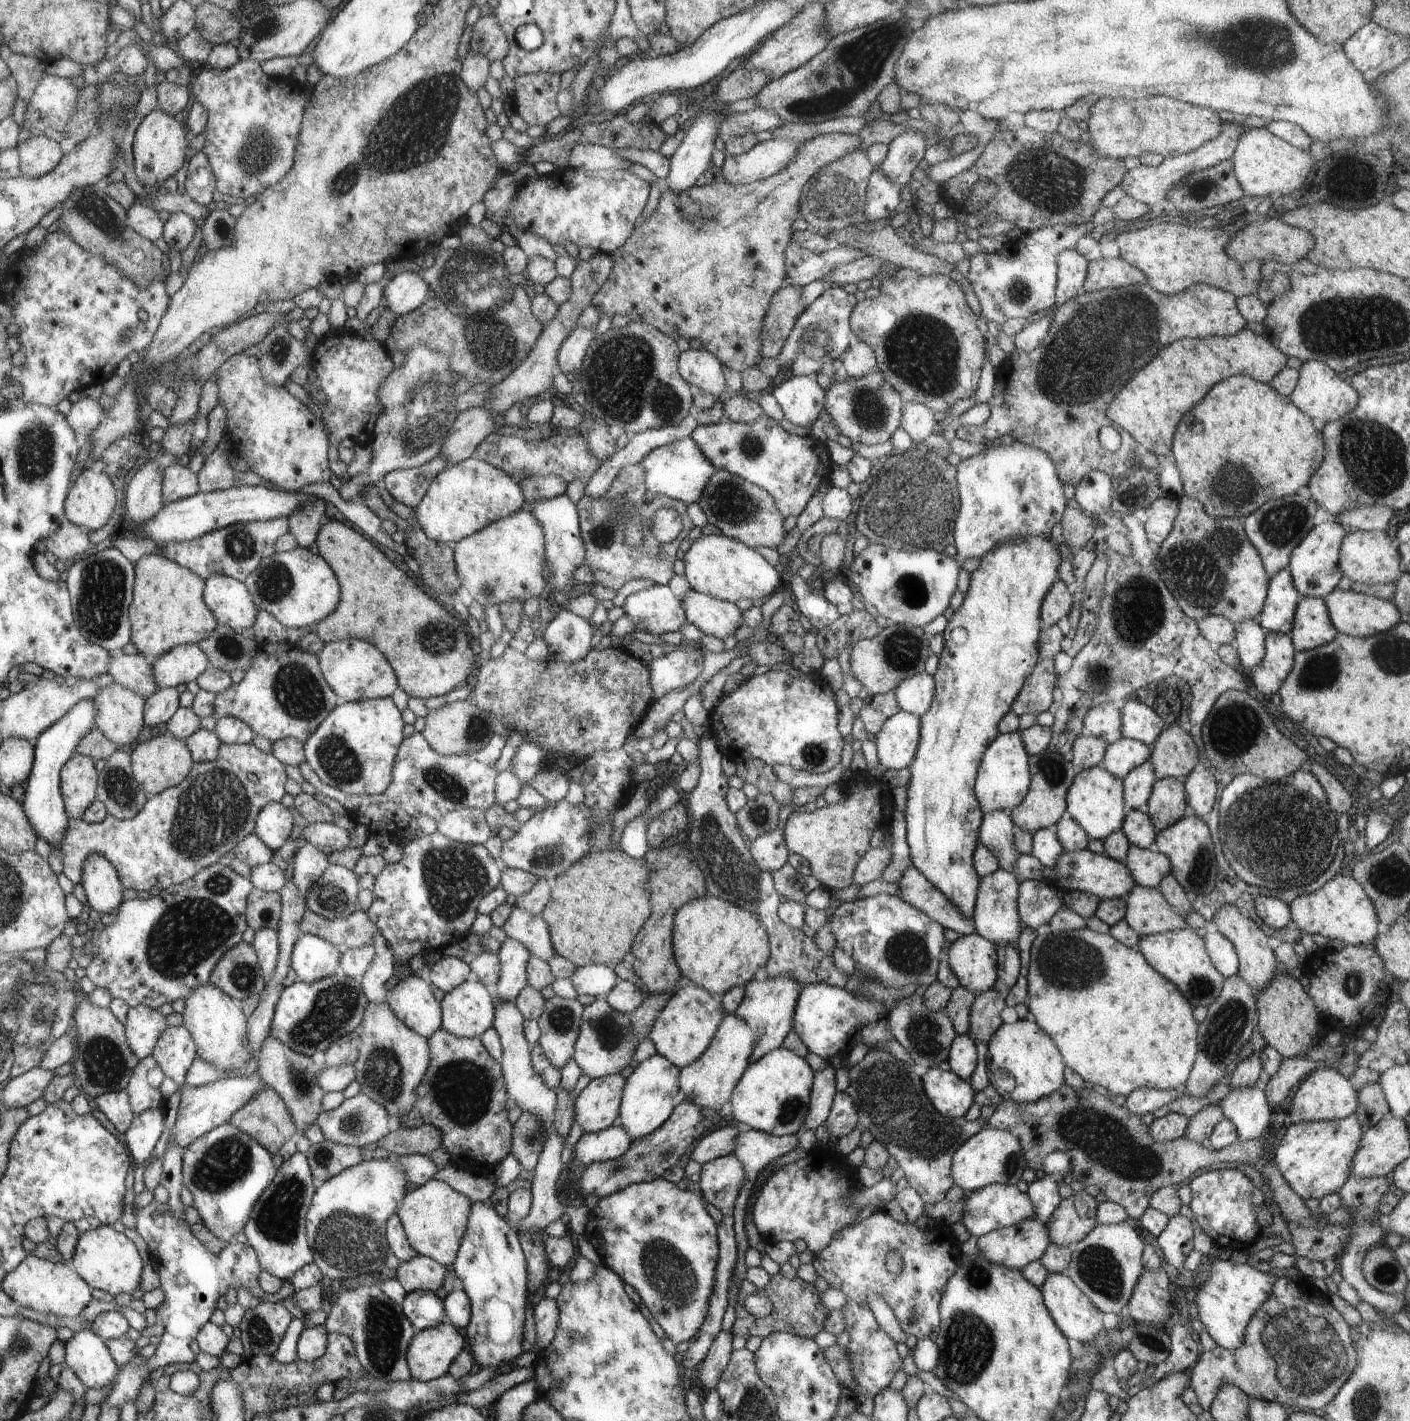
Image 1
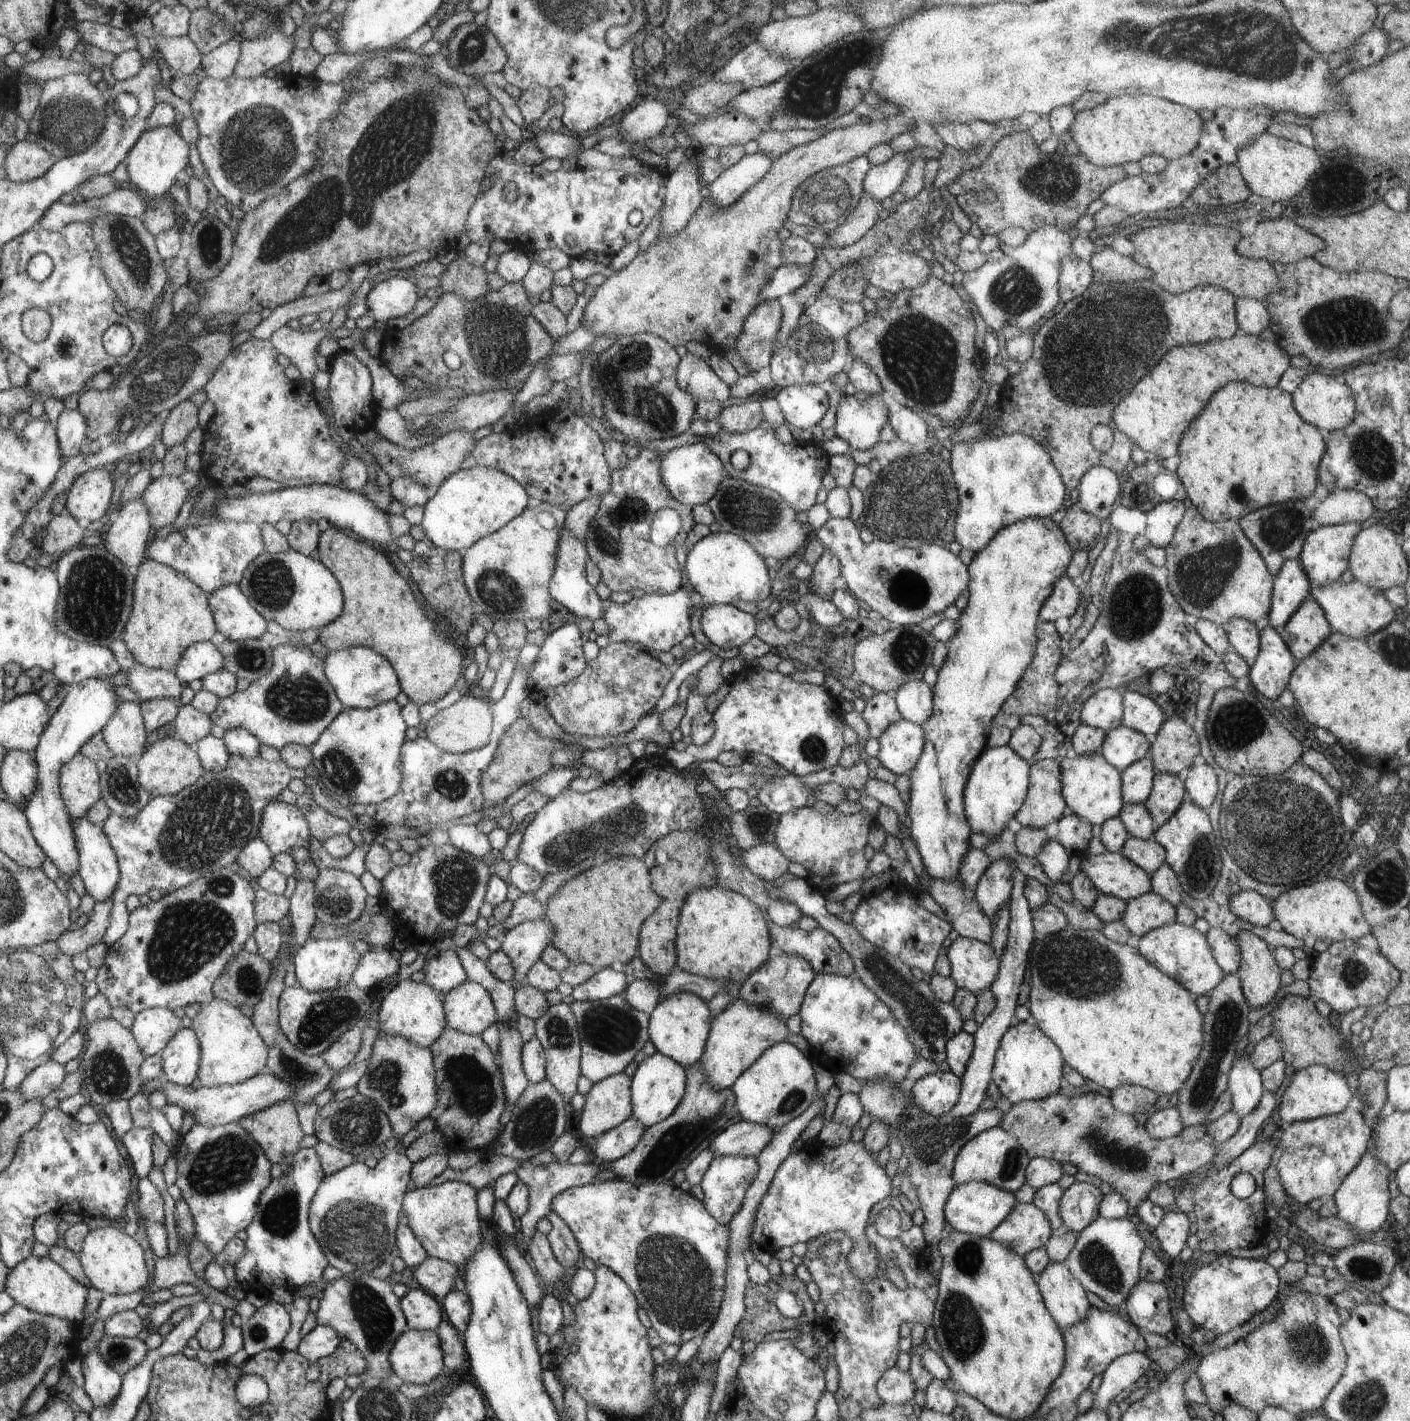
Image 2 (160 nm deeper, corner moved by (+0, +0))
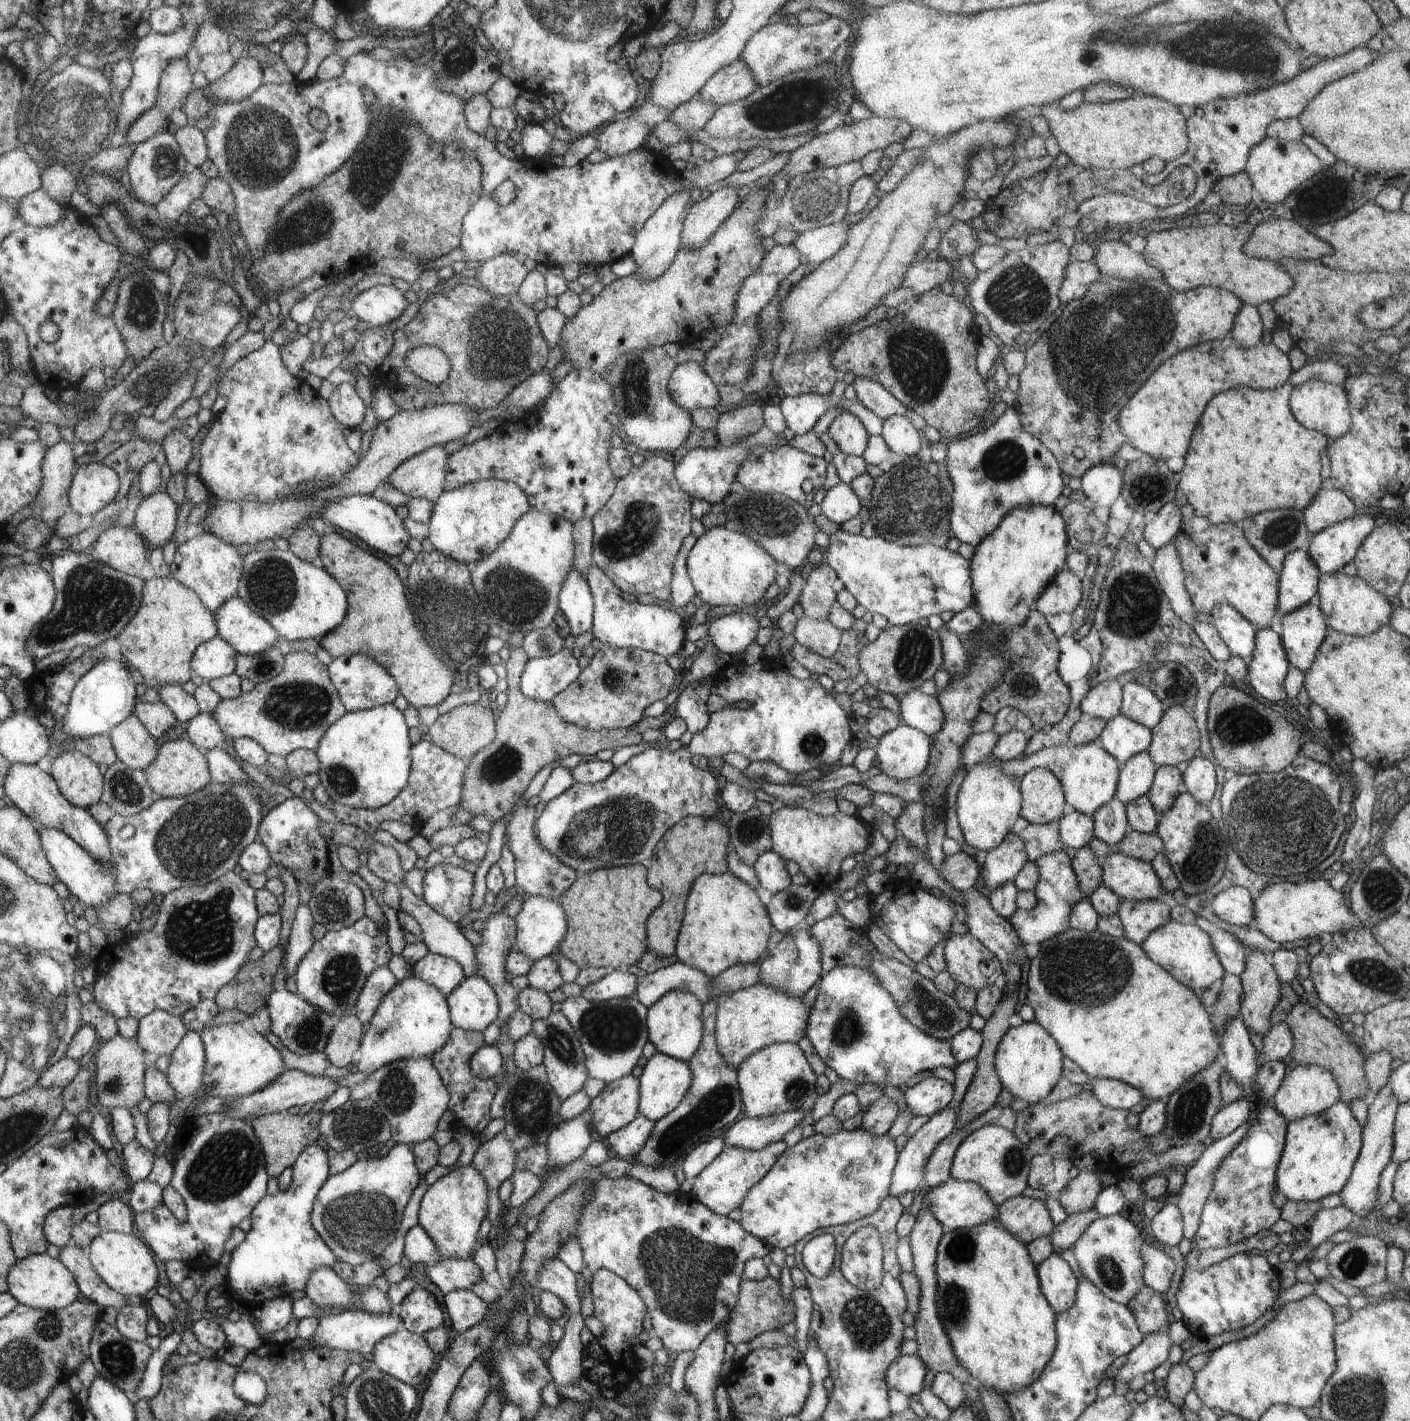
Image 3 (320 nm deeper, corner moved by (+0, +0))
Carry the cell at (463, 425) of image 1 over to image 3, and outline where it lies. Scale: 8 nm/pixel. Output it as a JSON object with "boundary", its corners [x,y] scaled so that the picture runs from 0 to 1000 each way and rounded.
{"boundary":[[[306,314],[300,317],[299,319],[295,319],[294,322],[291,322],[289,324],[287,324],[285,327],[283,327],[283,329],[275,336],[274,341],[291,350],[304,352],[309,354],[316,345],[318,322],[318,319],[315,314]]]}

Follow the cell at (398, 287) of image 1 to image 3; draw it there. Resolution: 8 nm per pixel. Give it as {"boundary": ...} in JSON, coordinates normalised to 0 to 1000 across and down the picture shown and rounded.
{"boundary":[[[267,201],[255,205],[249,213],[249,222],[264,230],[274,229],[291,217],[287,206],[278,201]]]}

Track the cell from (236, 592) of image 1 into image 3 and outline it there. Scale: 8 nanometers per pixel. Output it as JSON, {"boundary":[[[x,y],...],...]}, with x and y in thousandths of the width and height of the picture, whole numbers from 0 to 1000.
{"boundary":[[[165,420],[152,431],[155,447],[170,461],[186,460],[197,455],[197,444],[170,420]]]}

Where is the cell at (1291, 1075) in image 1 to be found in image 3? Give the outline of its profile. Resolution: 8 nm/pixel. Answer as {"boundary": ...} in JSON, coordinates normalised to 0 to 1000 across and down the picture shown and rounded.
{"boundary":[[[884,789],[880,791],[877,795],[874,795],[871,799],[861,803],[860,805],[855,806],[851,815],[847,819],[845,819],[839,824],[840,827],[840,833],[838,834],[838,837],[830,842],[829,844],[838,852],[839,859],[839,870],[845,873],[848,871],[848,866],[850,863],[852,858],[852,853],[857,843],[859,835],[860,834],[860,829],[862,823],[865,819],[865,817],[879,804],[879,802],[884,797],[886,791]]]}

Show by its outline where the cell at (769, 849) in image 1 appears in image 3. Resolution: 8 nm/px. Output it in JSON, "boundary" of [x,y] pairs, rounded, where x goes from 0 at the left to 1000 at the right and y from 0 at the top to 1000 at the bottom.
{"boundary":[[[548,598],[540,601],[533,610],[538,616],[538,626],[544,631],[548,631],[561,623],[557,606]]]}

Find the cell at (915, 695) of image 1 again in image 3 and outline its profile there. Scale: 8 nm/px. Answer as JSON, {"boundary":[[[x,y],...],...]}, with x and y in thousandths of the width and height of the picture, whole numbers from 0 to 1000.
{"boundary":[[[648,485],[638,490],[638,494],[640,508],[657,517],[660,519],[667,514],[670,502],[662,489],[657,489]]]}

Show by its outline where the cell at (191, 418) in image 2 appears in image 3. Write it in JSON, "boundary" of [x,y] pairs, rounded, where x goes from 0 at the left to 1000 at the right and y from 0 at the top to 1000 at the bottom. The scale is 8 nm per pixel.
{"boundary":[[[129,303],[116,303],[114,315],[122,334],[132,334],[132,328],[136,324],[136,310]]]}

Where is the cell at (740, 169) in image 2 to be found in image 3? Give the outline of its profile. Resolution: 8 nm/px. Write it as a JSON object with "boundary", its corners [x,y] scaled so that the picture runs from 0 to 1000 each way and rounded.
{"boundary":[[[511,132],[489,146],[483,163],[483,175],[497,175],[522,148],[524,132]]]}

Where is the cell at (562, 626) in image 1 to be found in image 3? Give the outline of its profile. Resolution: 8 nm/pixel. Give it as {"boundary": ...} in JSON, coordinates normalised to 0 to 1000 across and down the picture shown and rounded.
{"boundary":[[[397,459],[384,464],[374,464],[370,474],[369,484],[377,492],[388,493],[403,484],[412,474],[406,459]]]}

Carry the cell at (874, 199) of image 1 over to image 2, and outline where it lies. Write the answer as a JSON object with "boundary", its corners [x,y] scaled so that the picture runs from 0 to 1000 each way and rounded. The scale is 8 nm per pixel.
{"boundary":[[[613,135],[607,147],[600,153],[600,156],[588,164],[587,175],[599,175],[610,169],[623,156],[623,149],[626,147],[626,141],[621,141]]]}

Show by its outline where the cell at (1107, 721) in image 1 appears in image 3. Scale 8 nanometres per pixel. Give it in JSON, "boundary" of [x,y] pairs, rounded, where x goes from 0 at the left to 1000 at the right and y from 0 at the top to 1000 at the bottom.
{"boundary":[[[784,478],[775,483],[766,493],[766,500],[770,505],[787,507],[795,502],[796,483],[791,478]]]}

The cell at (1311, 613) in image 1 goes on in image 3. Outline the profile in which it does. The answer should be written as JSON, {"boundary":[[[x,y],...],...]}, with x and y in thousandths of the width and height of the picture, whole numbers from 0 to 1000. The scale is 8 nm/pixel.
{"boundary":[[[926,425],[909,433],[908,450],[915,467],[926,473],[933,465],[943,441],[936,427]]]}

